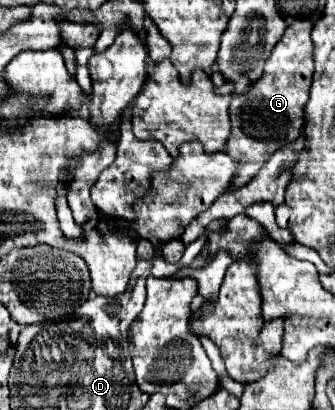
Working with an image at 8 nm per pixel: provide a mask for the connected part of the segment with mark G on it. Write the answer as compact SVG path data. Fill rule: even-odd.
M294 21L286 27L282 41L274 47L266 61L264 75L246 95L234 95L230 103L232 133L226 143L226 153L242 167L232 177L232 189L244 187L256 177L262 165L272 157L274 151L296 141L304 125L304 105L308 101L308 89L312 85L314 61L312 61L312 21Z

